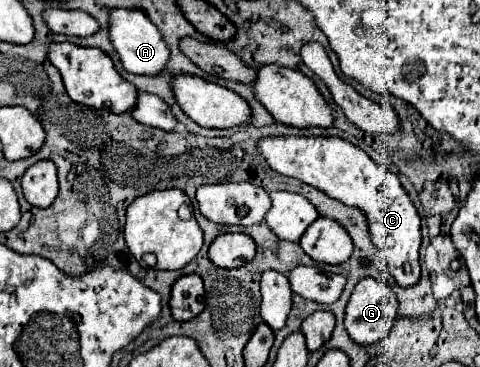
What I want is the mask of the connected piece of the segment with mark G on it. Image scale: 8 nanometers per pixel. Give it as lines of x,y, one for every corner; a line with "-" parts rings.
362,278
356,284
356,288
346,304
346,332
360,346
382,342
388,336
388,332
396,320
396,310
398,310
398,300
390,286
386,286
384,282
374,280
374,278

